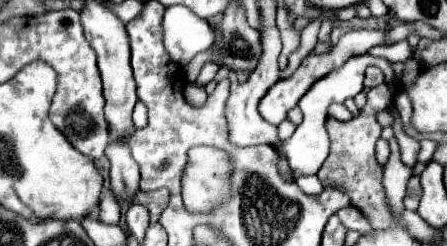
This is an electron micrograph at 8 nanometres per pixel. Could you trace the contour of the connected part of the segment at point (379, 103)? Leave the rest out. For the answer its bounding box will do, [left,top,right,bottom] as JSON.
[317,82,393,228]

